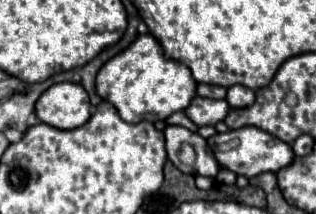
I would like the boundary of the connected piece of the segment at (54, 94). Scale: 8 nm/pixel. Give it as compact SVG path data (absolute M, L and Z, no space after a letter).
M56 83L36 101L36 117L56 129L76 129L90 117L90 99L78 83Z

